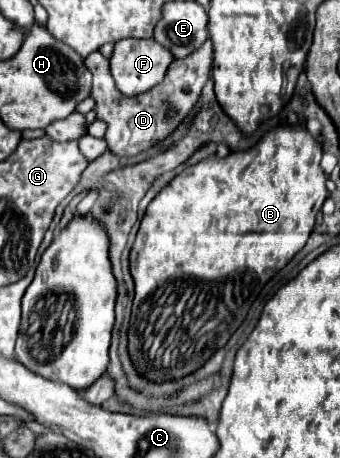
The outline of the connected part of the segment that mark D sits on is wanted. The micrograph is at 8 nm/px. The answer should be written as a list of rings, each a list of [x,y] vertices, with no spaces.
[[[206,40],[206,44],[202,44],[194,54],[186,56],[184,60],[174,60],[166,72],[164,82],[160,82],[158,86],[154,86],[152,90],[144,94],[126,98],[114,84],[108,58],[104,58],[100,52],[92,52],[86,58],[86,62],[94,74],[94,88],[92,88],[92,98],[96,100],[94,110],[98,112],[98,118],[108,124],[108,130],[104,136],[108,142],[108,150],[118,158],[128,158],[128,156],[136,156],[152,148],[154,144],[166,140],[198,102],[200,92],[210,76],[208,58],[212,64],[212,42],[210,40]]]

